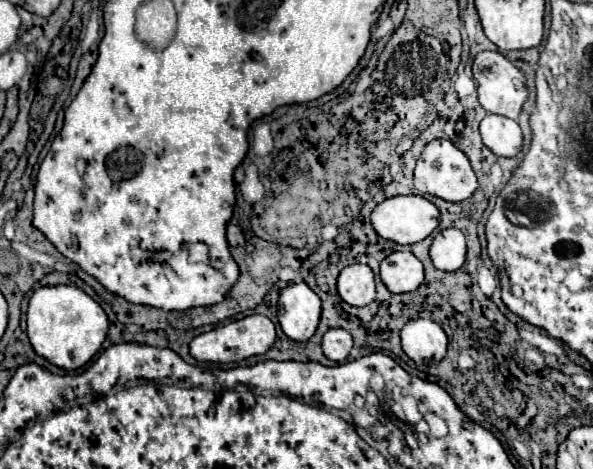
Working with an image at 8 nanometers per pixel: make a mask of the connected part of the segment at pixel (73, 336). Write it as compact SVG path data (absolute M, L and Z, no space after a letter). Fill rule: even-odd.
M76 286L38 288L28 304L28 338L38 356L62 370L82 368L102 346L108 332L108 316L86 292Z

